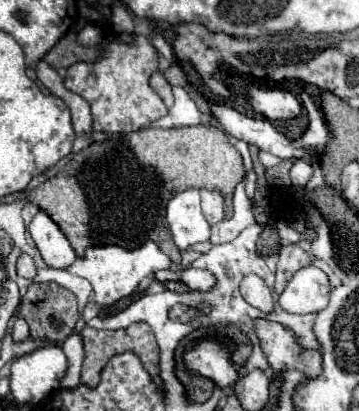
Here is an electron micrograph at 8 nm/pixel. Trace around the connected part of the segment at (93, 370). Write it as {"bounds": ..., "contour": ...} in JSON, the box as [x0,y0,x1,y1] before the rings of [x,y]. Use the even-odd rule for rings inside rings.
{"bounds":[80,323,164,395],"contour":[[[134,323],[132,327],[126,327],[126,329],[116,329],[116,331],[100,331],[100,329],[92,329],[92,327],[84,327],[80,331],[80,335],[84,337],[84,349],[86,349],[86,357],[84,357],[84,363],[82,363],[82,379],[80,383],[88,385],[88,387],[96,387],[98,381],[100,381],[100,371],[104,369],[104,365],[108,363],[110,357],[114,355],[120,355],[120,353],[134,353],[140,357],[144,369],[150,373],[152,381],[156,383],[158,391],[164,395],[164,383],[160,379],[160,365],[158,365],[158,359],[160,359],[160,349],[158,349],[158,343],[156,343],[156,337],[152,335],[150,327],[146,323]]]}

